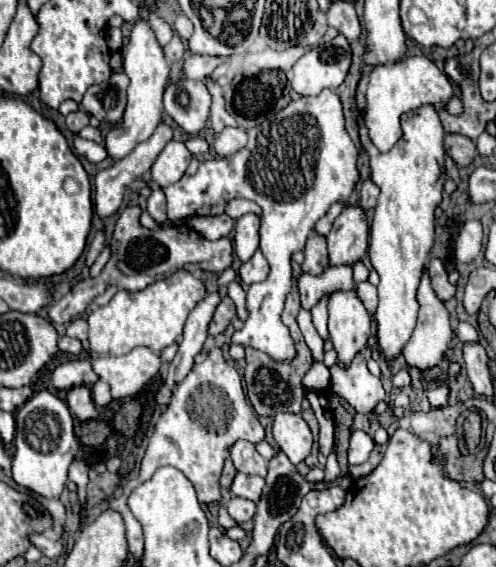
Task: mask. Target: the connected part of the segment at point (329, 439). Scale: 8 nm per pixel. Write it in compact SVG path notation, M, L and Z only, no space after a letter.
M306 391L304 397L310 401L312 411L314 411L318 425L320 425L320 435L318 435L320 453L328 455L332 449L332 443L334 443L334 417L332 417L330 403L328 403L326 395L316 393L316 391Z

